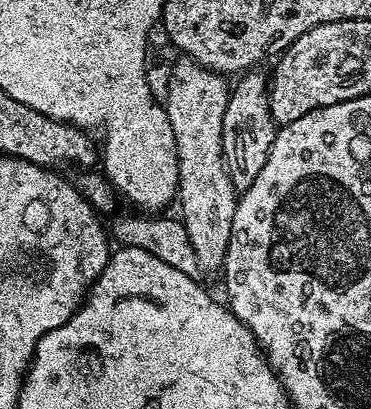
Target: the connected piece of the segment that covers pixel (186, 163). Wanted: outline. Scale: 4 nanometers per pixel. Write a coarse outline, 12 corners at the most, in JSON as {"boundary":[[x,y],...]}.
{"boundary":[[183,56],[165,105],[177,206],[200,267],[227,255],[229,82]]}

